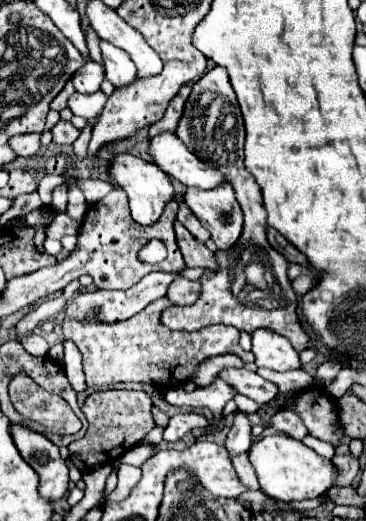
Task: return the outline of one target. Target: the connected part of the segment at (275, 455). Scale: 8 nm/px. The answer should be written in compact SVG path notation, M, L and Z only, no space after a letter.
M273 435L263 437L251 445L251 463L257 471L261 489L279 501L291 503L291 501L303 501L321 497L325 491L329 491L337 479L337 467L331 459L325 459L317 455L313 449L303 445L301 441L289 437L289 435Z

